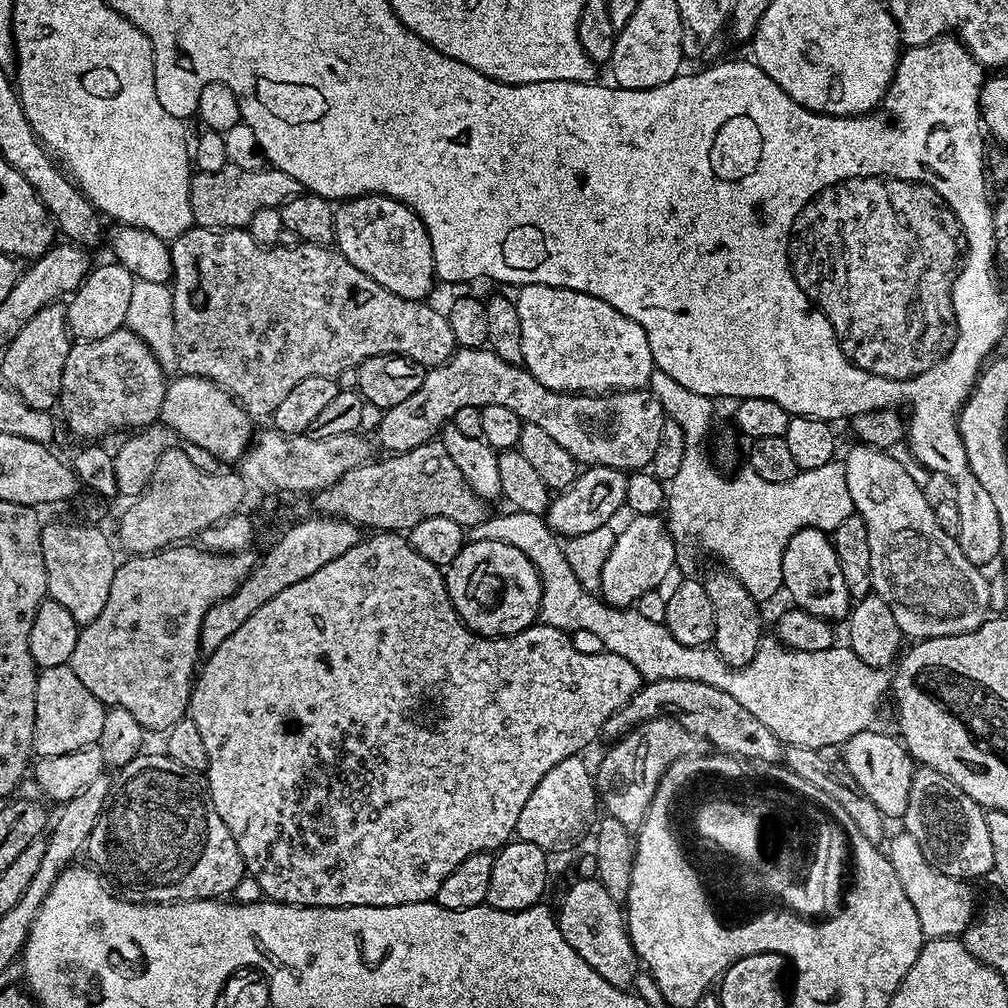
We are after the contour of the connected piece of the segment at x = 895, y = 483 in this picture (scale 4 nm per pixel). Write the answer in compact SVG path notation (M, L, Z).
M853 443L848 457L842 460L846 470L846 486L850 490L855 515L866 522L866 534L870 534L870 578L872 592L890 606L898 621L901 637L913 636L913 641L957 636L978 630L990 616L990 583L981 569L962 554L957 537L946 534L938 526L933 501L920 493L916 480L892 457L891 451L871 448L868 444Z

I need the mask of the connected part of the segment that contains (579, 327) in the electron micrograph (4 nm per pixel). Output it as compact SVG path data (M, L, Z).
M525 284L515 293L518 322L522 322L523 367L542 386L555 392L579 392L581 394L603 394L605 392L629 392L635 388L648 388L654 365L650 354L650 342L646 330L638 326L626 314L614 310L602 298L582 294L578 290L566 290L558 286Z

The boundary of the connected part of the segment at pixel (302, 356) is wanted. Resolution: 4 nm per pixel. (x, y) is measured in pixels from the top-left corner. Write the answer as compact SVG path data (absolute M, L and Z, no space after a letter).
M191 227L176 240L171 241L172 254L172 305L174 306L174 334L176 335L176 364L183 375L200 376L216 384L239 401L241 407L252 418L271 417L272 411L286 399L286 394L298 382L315 376L339 377L339 372L355 369L366 358L375 356L405 356L423 366L425 369L437 368L451 358L458 345L454 338L454 330L450 330L450 322L443 311L431 308L424 300L407 300L390 290L386 290L374 278L362 274L358 266L354 266L335 247L314 246L303 242L293 243L293 248L285 246L265 246L254 242L254 238L243 228L214 228Z

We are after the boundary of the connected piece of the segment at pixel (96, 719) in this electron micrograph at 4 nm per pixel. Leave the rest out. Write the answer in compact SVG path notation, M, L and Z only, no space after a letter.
M71 666L43 669L36 678L36 713L32 747L37 757L70 754L74 750L99 745L105 705L101 704L74 674Z

